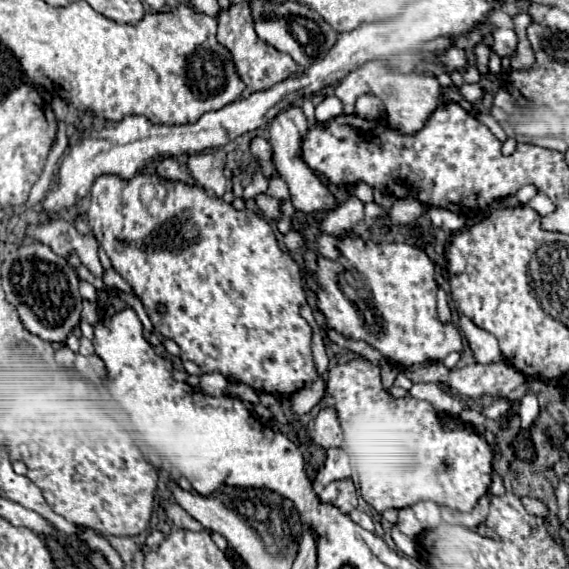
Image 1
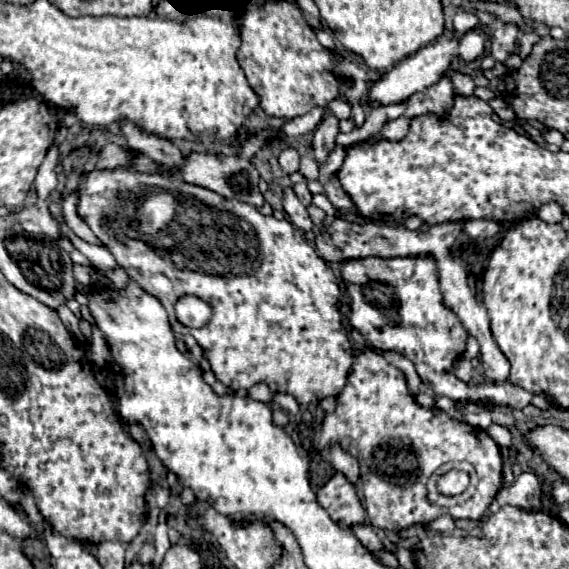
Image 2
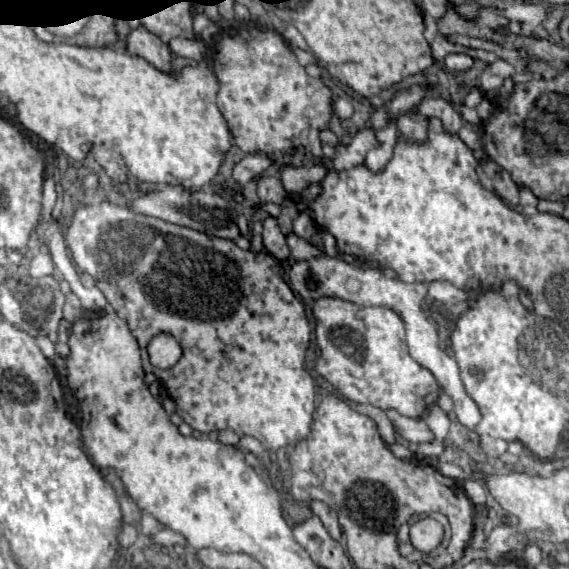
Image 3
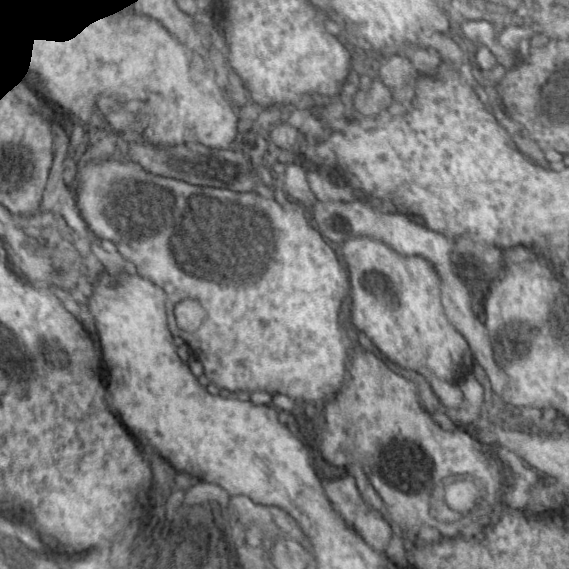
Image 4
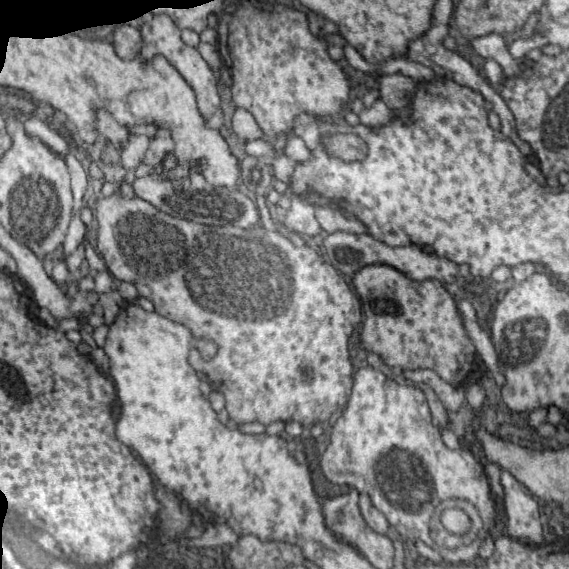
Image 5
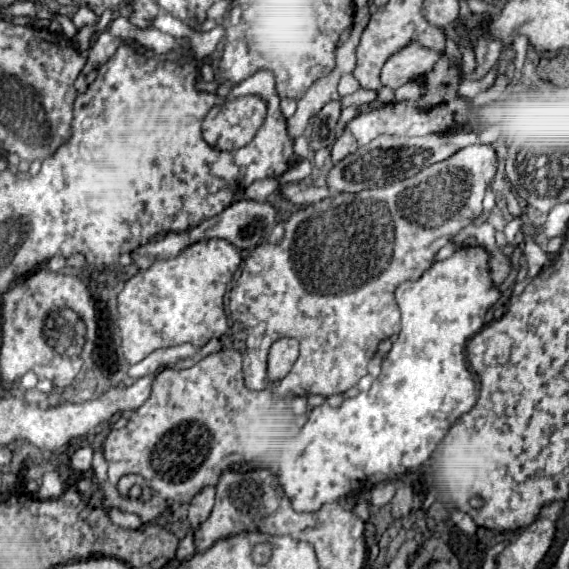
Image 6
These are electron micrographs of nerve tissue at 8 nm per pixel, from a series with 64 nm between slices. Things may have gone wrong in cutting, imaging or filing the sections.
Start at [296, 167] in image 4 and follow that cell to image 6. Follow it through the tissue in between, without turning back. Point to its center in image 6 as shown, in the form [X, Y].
[300, 195]

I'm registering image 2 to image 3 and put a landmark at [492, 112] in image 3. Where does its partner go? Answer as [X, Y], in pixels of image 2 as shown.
[504, 67]

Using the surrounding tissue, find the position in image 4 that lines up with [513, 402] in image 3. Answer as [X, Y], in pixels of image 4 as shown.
[546, 374]

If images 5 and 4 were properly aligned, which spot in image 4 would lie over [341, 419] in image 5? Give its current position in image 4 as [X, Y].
[335, 400]

